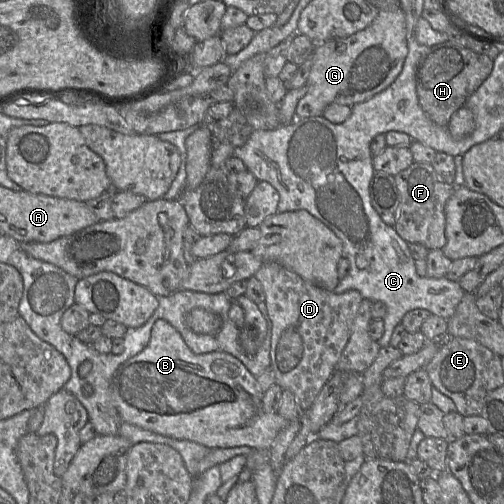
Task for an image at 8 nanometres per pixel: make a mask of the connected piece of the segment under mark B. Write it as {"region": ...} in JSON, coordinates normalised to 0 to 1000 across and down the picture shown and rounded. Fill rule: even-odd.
{"region":[[[313,633],[304,645],[294,685],[234,728],[220,756],[220,784],[222,800],[248,837],[413,889],[496,885],[534,891],[554,857],[569,845],[567,831],[552,817],[526,813],[524,780],[510,748],[472,710],[440,696],[385,700],[359,663],[323,633]]]}

